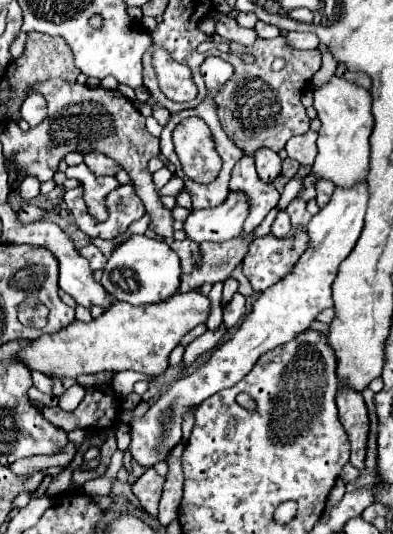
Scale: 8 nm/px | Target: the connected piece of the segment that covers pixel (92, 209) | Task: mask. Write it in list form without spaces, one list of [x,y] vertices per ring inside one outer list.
[[[85,164],[69,166],[65,171],[65,175],[67,178],[76,178],[83,184],[83,188],[85,188],[85,194],[83,196],[85,196],[87,212],[95,220],[103,222],[107,218],[107,204],[105,204],[105,200],[107,200],[107,196],[115,188],[121,186],[117,182],[117,178],[115,176],[95,176]]]

